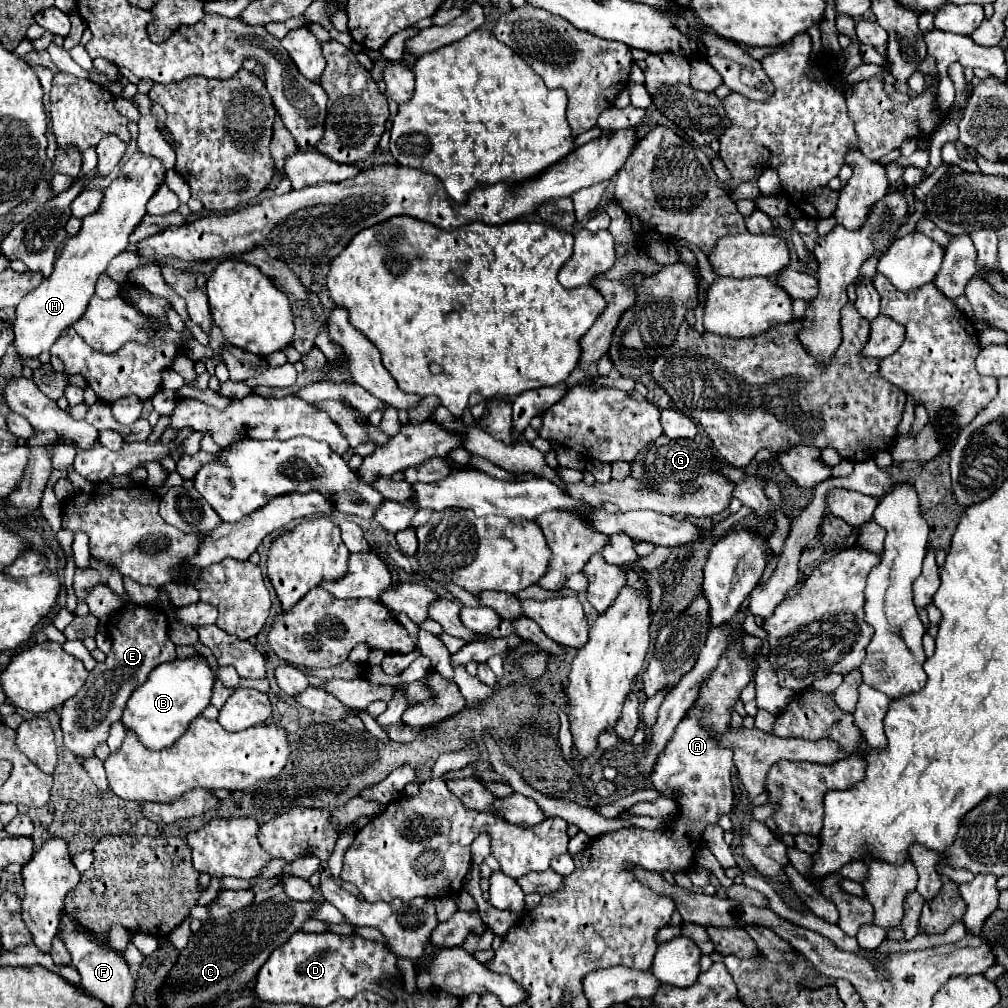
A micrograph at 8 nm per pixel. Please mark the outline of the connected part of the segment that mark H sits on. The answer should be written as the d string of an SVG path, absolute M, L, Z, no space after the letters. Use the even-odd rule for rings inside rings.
M134 152L120 168L118 178L104 190L104 200L100 208L82 218L82 228L76 236L70 236L64 244L60 258L54 264L54 272L42 280L42 284L32 290L18 306L14 328L14 346L22 356L38 356L44 350L50 350L52 342L60 336L62 330L72 326L82 318L90 298L94 296L94 284L98 276L106 270L108 262L128 248L128 236L146 216L146 204L152 194L164 184L166 168L156 156Z

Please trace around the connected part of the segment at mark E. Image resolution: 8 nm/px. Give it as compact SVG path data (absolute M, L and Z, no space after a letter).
M128 604L108 624L112 638L112 650L102 664L90 672L82 690L62 706L60 726L64 732L64 744L80 758L94 756L94 746L104 742L110 732L110 724L122 716L122 710L132 692L142 686L152 668L176 658L176 648L168 638L168 618L156 606Z

